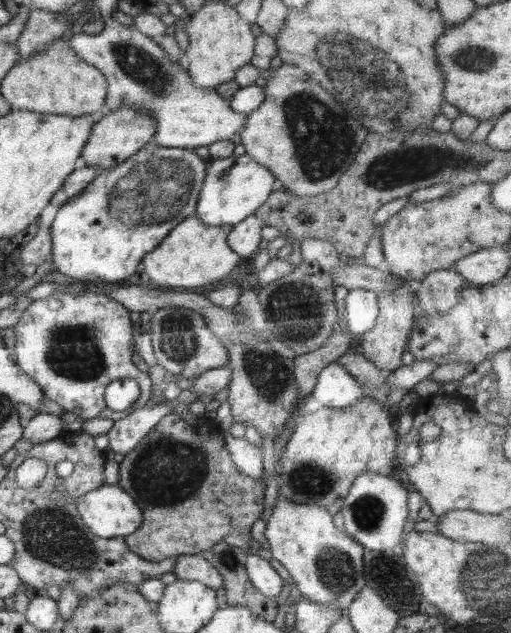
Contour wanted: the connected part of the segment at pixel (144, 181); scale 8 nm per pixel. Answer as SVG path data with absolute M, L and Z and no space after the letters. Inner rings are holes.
M149 142L144 148L139 149L134 156L130 157L127 161L116 165L116 167L102 170L92 182L90 182L79 194L74 196L71 200L66 202L58 210L55 215L54 221L50 225L50 237L52 237L52 253L53 257L50 260L51 266L56 268L56 271L60 274L64 274L70 278L82 279L90 285L98 285L102 281L103 286L116 286L118 282L128 279L130 275L134 275L136 267L142 263L142 258L156 249L158 245L164 240L164 237L168 236L168 233L172 232L172 229L176 227L181 221L184 221L187 217L194 216L197 208L197 201L199 198L200 190L202 189L204 176L206 176L206 165L203 159L198 157L197 153L193 149L188 148L172 148L161 147L152 142Z

